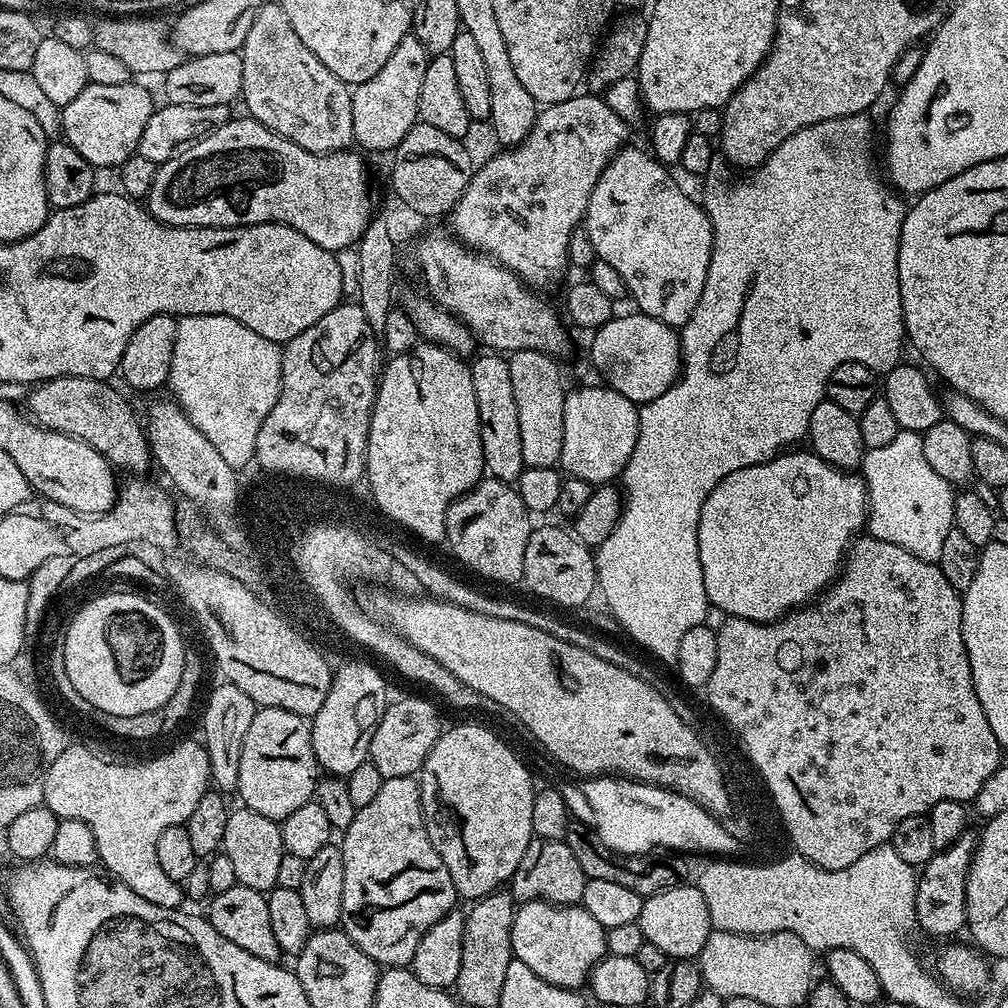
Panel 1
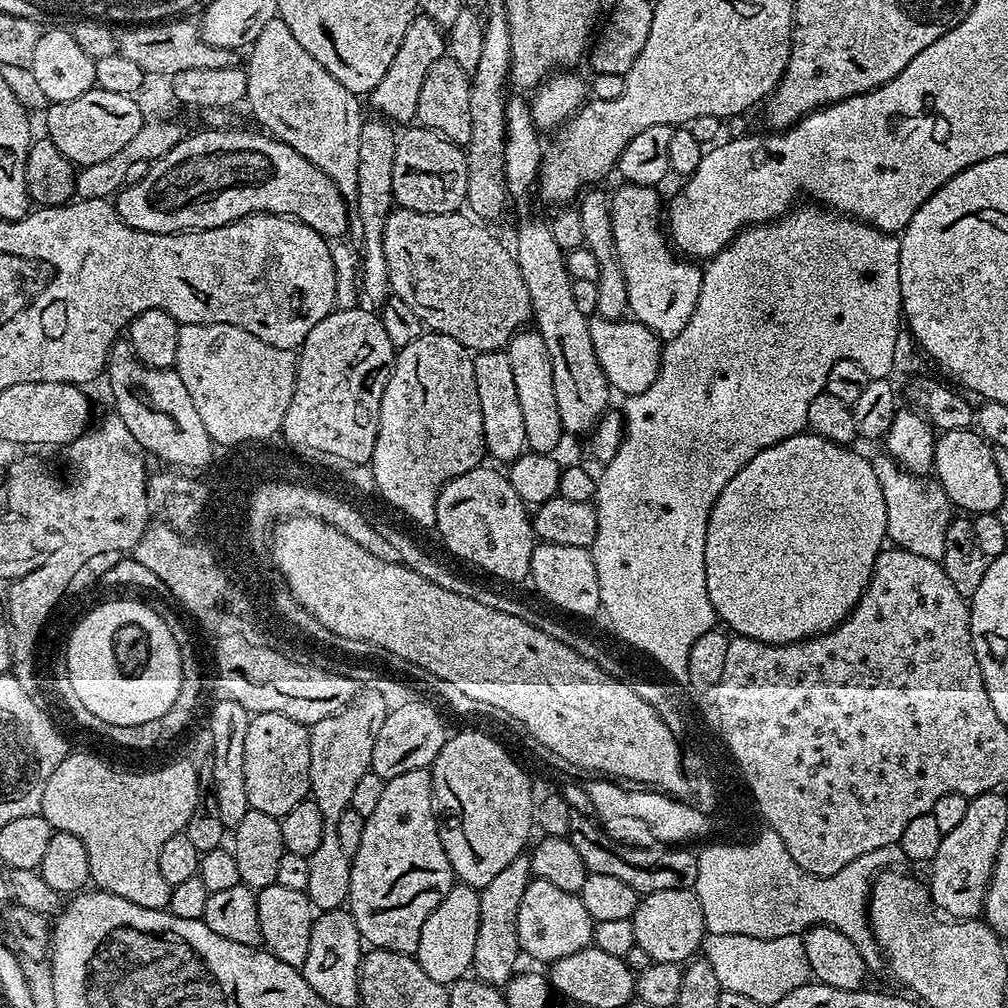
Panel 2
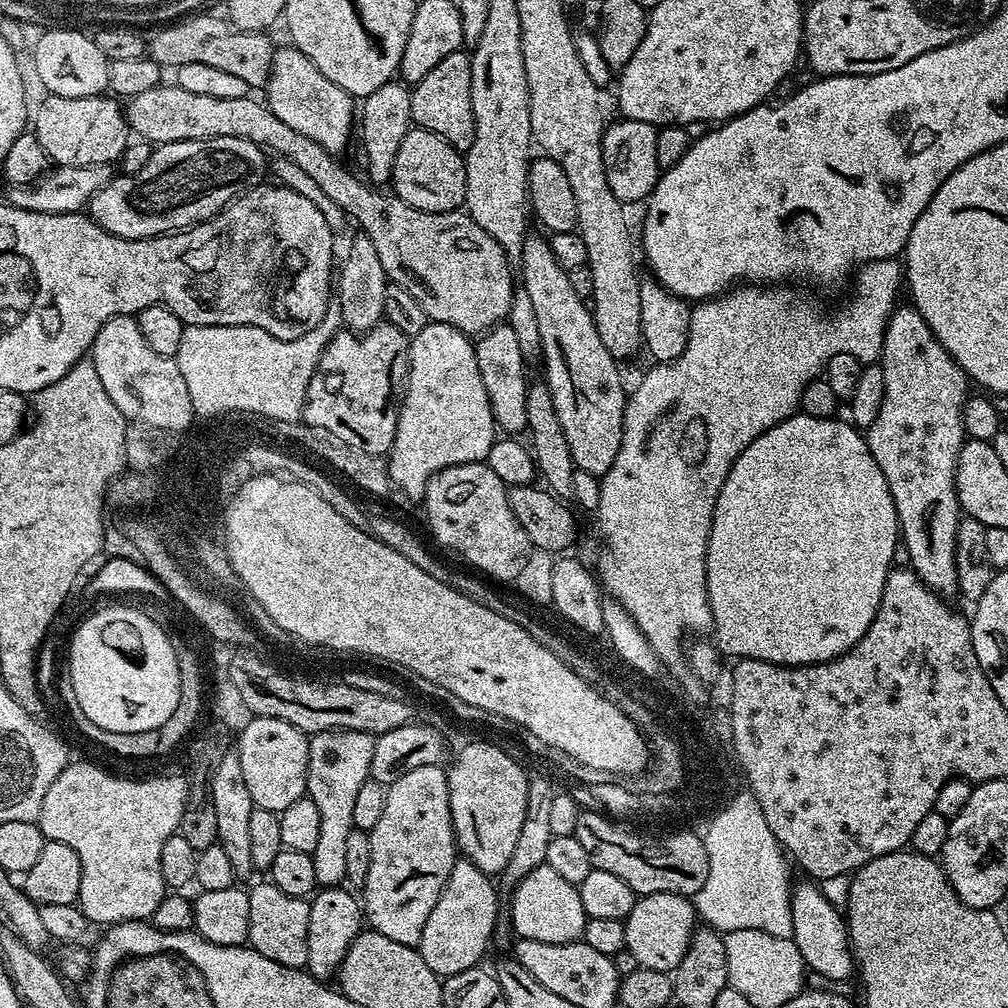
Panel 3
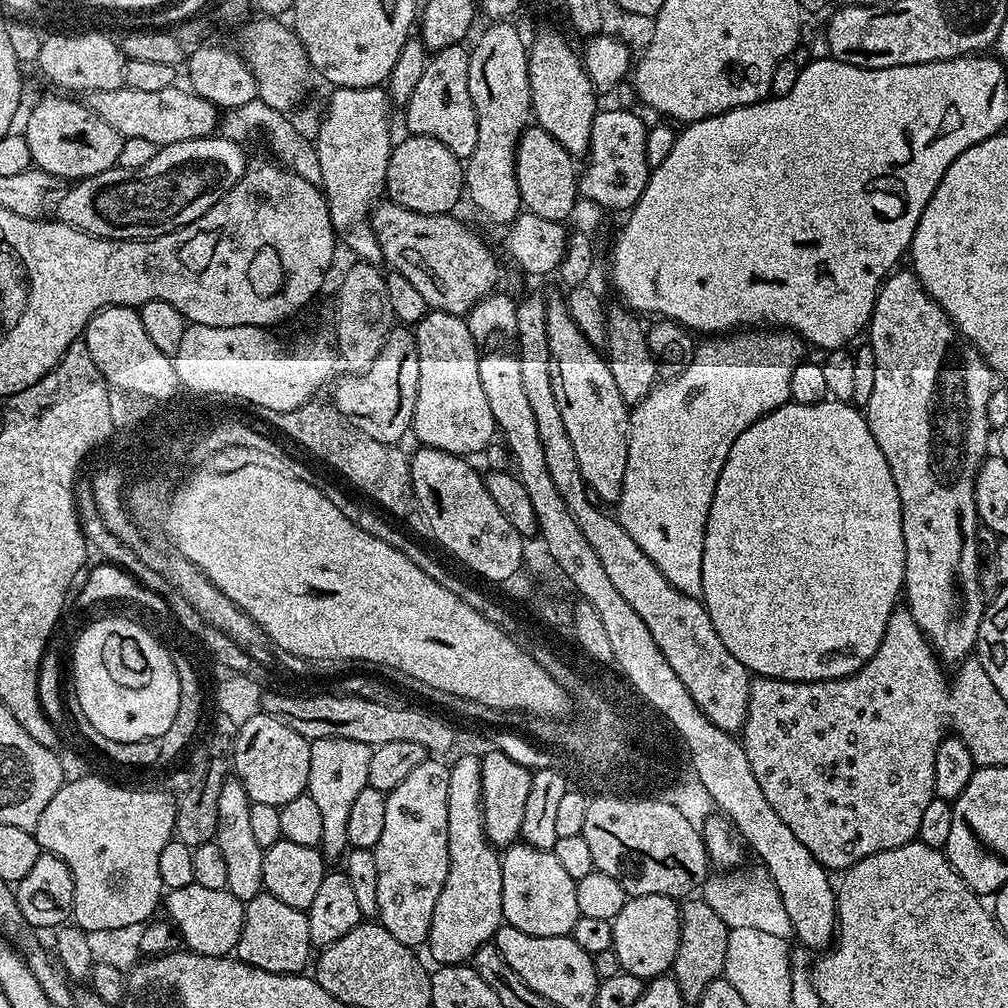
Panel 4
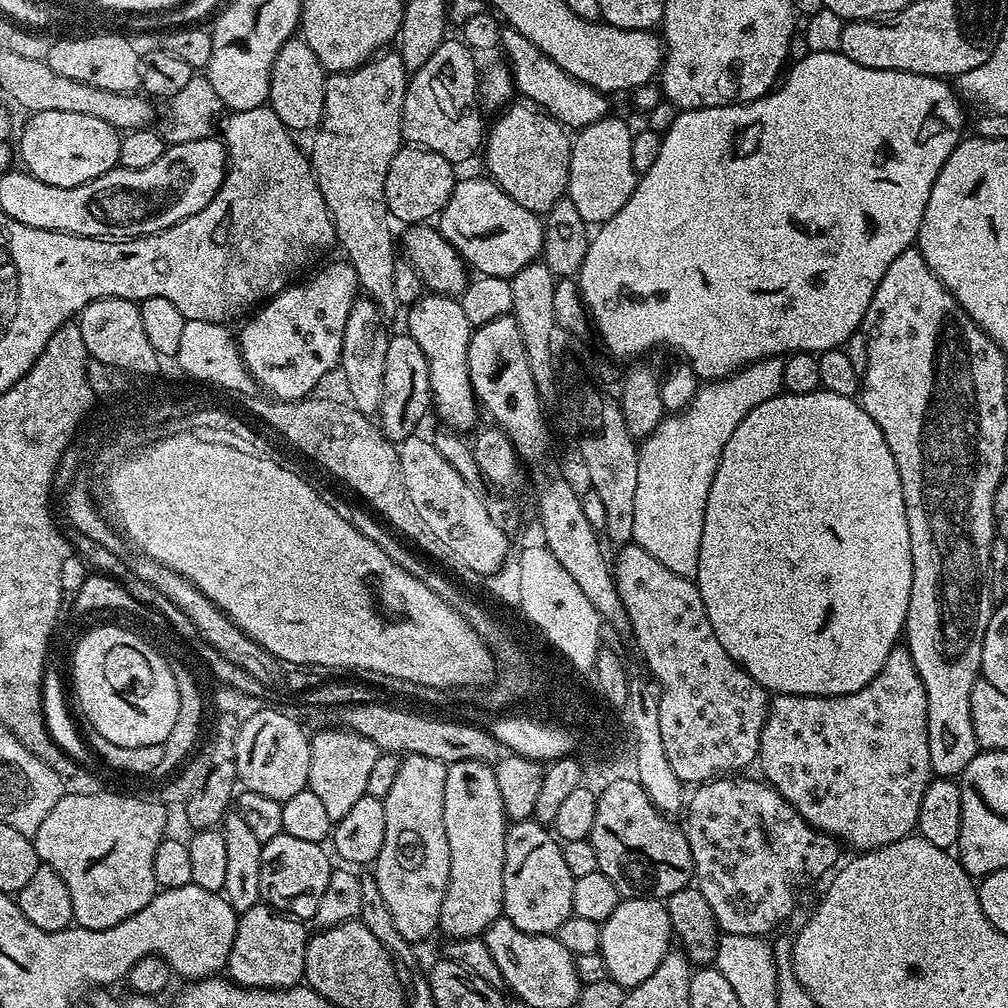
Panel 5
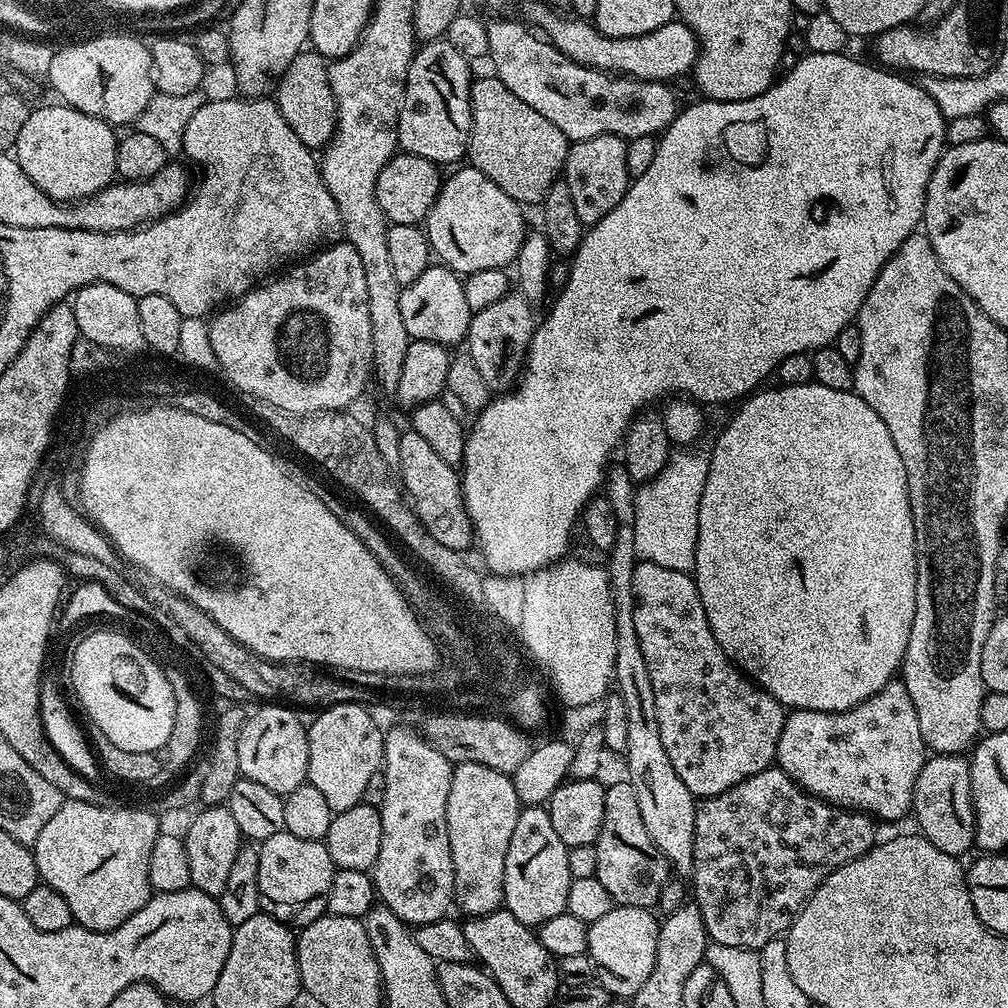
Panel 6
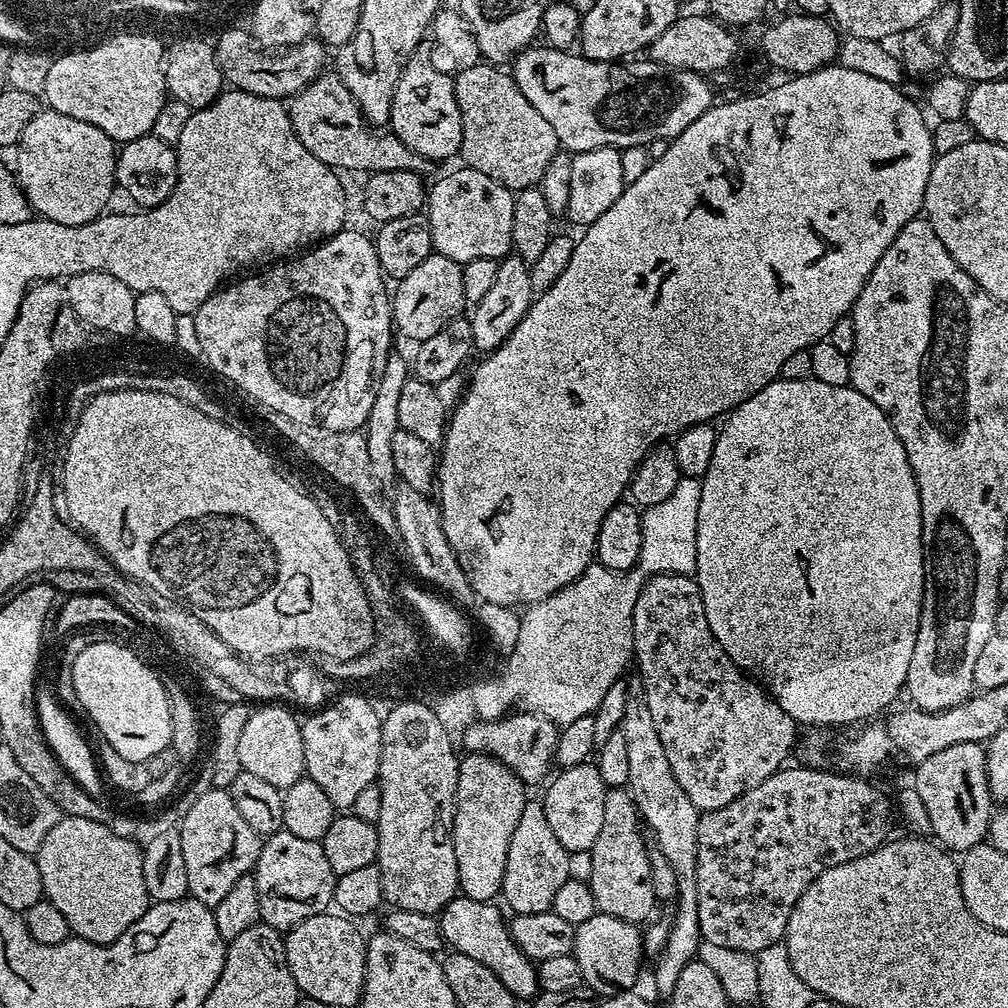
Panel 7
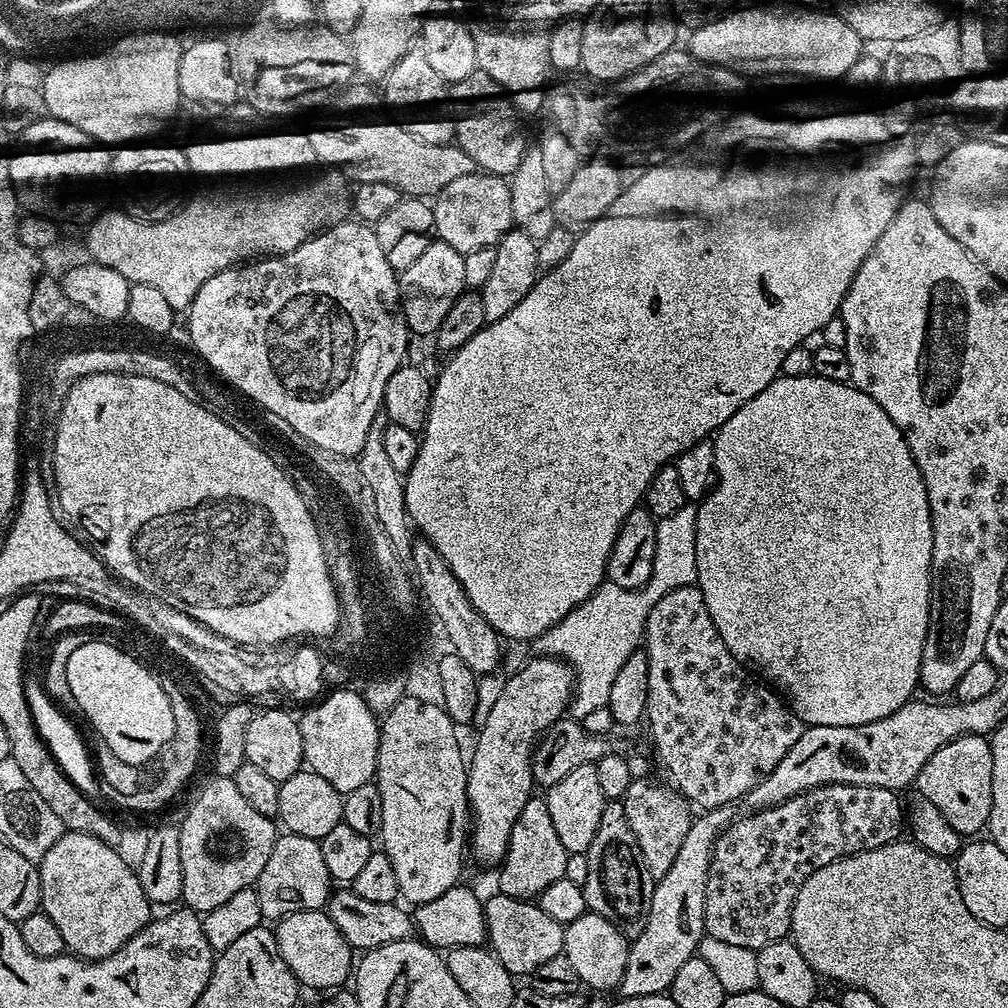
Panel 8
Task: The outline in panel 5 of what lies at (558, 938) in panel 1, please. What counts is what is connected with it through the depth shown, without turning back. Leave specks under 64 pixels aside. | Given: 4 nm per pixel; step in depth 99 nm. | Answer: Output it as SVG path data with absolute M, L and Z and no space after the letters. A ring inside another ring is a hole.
M531 818L509 823L502 886L503 915L520 932L531 936L551 936L573 916L574 882L576 877L566 867L561 841L545 825ZM549 832L549 833L548 833Z

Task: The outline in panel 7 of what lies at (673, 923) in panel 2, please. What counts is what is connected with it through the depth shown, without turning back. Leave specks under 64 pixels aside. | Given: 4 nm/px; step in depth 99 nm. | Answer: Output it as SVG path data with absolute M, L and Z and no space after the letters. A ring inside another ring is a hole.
M598 914L576 925L572 955L576 957L578 970L582 970L584 983L598 994L610 997L621 990L632 990L637 987L640 959L645 959L646 956L644 937L637 925L626 922L622 918Z

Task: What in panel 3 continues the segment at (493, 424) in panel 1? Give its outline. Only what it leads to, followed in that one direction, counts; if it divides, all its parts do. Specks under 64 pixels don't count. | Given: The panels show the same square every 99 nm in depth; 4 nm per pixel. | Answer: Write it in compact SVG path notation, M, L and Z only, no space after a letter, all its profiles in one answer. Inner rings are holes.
M506 322L497 324L495 328L483 333L475 341L475 345L478 374L482 374L482 386L486 386L486 394L492 407L492 416L496 420L497 429L504 434L523 433L528 426L526 394L530 380L529 377L524 377L526 361L522 350L518 347L518 338L515 337L514 330Z

